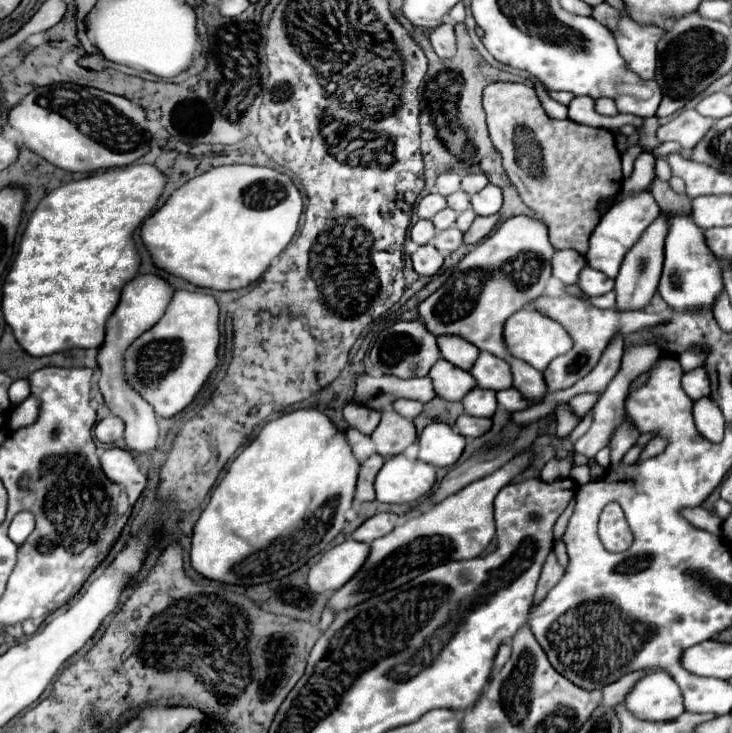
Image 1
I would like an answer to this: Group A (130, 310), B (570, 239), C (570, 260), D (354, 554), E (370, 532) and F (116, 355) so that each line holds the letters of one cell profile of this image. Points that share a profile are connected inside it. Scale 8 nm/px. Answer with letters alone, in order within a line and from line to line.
A F
B
C
D
E

